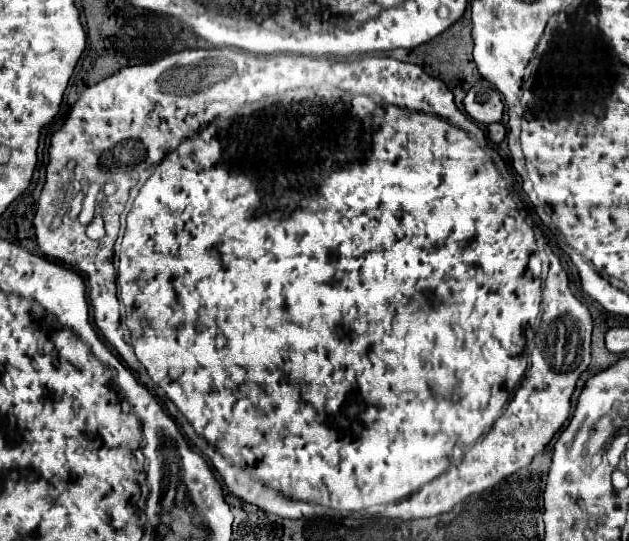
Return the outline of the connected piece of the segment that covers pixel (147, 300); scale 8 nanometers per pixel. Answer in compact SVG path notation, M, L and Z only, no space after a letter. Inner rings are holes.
M215 46L215 48L202 49L193 48L185 49L177 54L167 54L159 59L154 60L151 64L137 64L137 66L127 66L123 70L119 70L117 74L101 80L99 84L87 88L79 100L75 102L73 110L69 112L67 120L63 126L59 128L59 134L53 134L51 138L51 146L49 146L49 164L47 164L47 180L39 198L39 210L33 218L33 226L37 232L37 244L41 248L41 252L49 258L59 260L61 264L81 272L81 276L85 278L85 284L89 288L89 300L93 306L93 322L95 326L99 324L99 332L101 336L119 352L119 356L125 360L125 364L139 376L140 380L148 388L162 388L162 392L152 392L159 400L166 404L163 407L177 421L182 433L187 437L189 442L195 444L195 448L205 456L205 459L213 465L213 468L221 474L223 482L227 484L227 488L239 496L241 500L259 506L265 512L277 514L281 518L303 518L315 512L315 506L311 504L319 504L319 506L327 506L333 510L343 510L343 512L358 512L365 518L401 518L401 520L411 520L411 518L429 518L429 516L437 516L443 512L449 512L455 504L463 502L467 496L483 492L487 488L493 488L497 482L501 482L503 478L515 474L517 470L525 468L531 464L533 456L539 454L549 440L555 436L555 432L563 426L563 422L569 416L571 410L571 396L575 392L575 384L577 378L581 376L581 372L585 372L589 368L591 362L591 330L593 330L593 318L589 314L589 310L571 294L569 290L569 280L564 268L561 268L560 259L557 256L551 256L551 264L549 264L549 274L547 280L539 280L541 274L541 258L537 254L537 245L535 233L532 226L526 221L523 214L520 214L517 204L511 200L509 189L502 176L512 176L505 160L497 153L497 151L489 145L487 136L484 131L475 125L465 113L461 112L455 102L453 102L453 94L449 92L449 88L445 86L445 82L441 82L439 78L433 78L429 74L423 72L421 66L417 64L409 64L409 62L399 62L393 60L389 56L359 56L359 58L349 58L343 60L341 56L309 56L309 54L291 54L291 52L275 52L275 54L253 54L253 52L243 52L241 48L235 46ZM71 176L83 176L89 182L99 182L105 184L109 180L117 182L119 190L115 196L111 196L109 208L105 210L105 238L99 242L93 242L87 238L85 234L85 226L79 224L79 220L73 220L69 216L69 202L67 202L67 188L71 184ZM137 182L145 182L143 188L139 190L131 212L127 214L127 228L125 228L125 236L121 242L121 252L119 252L119 274L113 264L114 244L117 234L120 230L120 216L125 208L125 204L129 199L129 190L137 184ZM285 438L319 438L319 442L281 442Z

